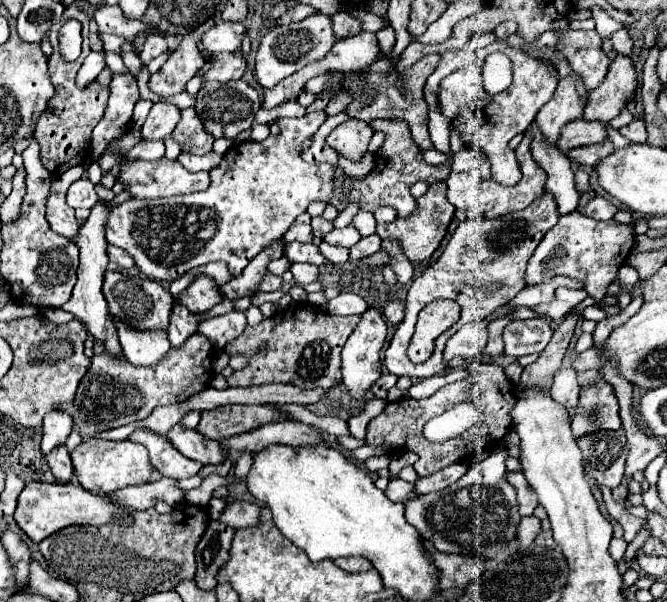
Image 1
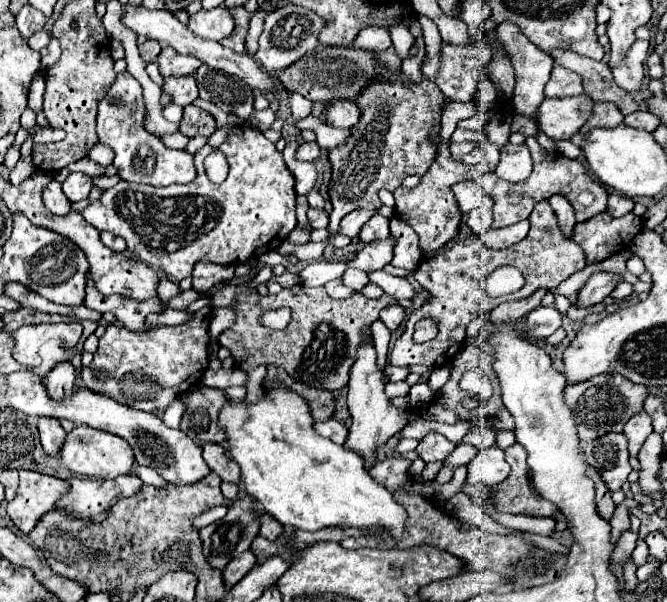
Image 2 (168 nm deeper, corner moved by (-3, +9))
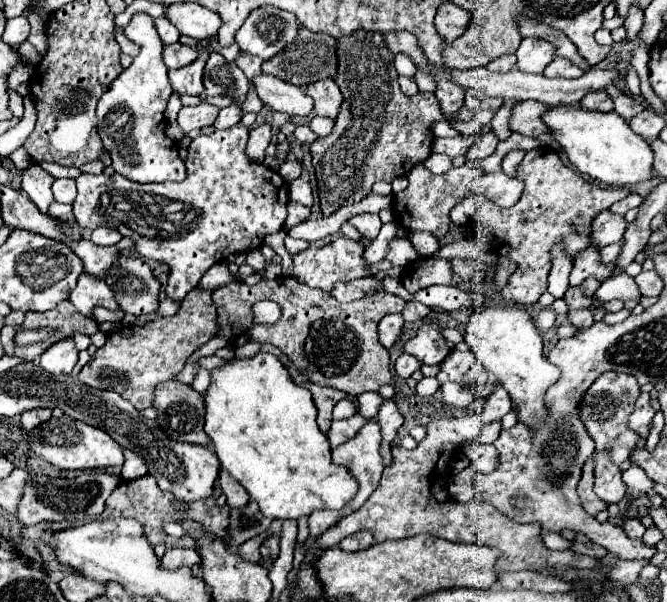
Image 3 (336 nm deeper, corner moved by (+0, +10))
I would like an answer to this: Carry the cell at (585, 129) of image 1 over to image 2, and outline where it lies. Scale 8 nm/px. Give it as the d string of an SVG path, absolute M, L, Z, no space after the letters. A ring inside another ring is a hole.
M587 94L571 98L545 98L537 110L537 126L555 140L569 140L591 116L593 102Z

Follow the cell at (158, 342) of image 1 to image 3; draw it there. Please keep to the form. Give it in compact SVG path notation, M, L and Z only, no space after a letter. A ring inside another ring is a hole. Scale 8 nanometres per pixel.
M82 273L78 277L76 289L70 293L70 303L86 317L90 317L92 307L98 307L98 305L112 311L120 311L120 303L116 301L112 289L104 285L104 281L98 281L88 273Z

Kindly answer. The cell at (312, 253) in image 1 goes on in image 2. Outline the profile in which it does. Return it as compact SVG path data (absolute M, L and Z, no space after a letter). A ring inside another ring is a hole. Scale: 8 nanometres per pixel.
M383 270L369 273L368 276L371 283L378 285L386 294L397 300L409 300L415 296L415 290L409 280L389 275Z

